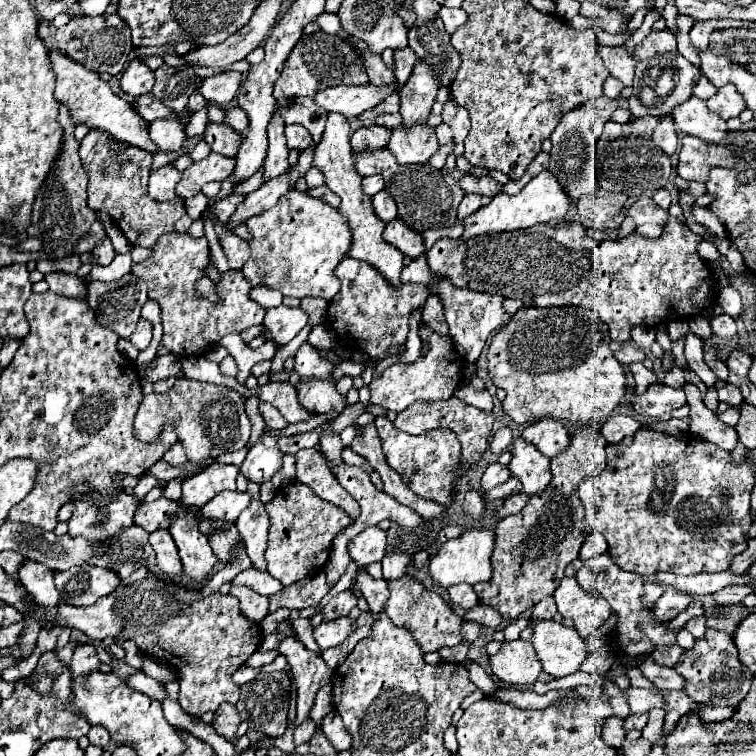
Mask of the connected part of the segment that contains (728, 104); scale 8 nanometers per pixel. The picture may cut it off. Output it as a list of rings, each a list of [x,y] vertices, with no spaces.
[[[727,84],[725,88],[719,88],[713,98],[707,100],[707,108],[719,114],[723,120],[729,120],[733,116],[739,116],[739,112],[745,108],[745,102],[739,96],[737,88],[733,84]]]

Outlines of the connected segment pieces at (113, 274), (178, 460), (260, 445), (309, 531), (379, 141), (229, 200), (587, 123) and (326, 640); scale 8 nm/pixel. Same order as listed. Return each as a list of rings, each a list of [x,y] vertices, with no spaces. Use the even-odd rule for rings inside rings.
[[[117,254],[115,260],[109,266],[93,266],[93,270],[91,270],[91,274],[87,276],[85,282],[119,280],[121,276],[129,274],[129,270],[131,270],[131,256],[129,254]]]
[[[177,442],[177,444],[173,444],[173,448],[163,456],[163,460],[165,460],[165,462],[169,462],[169,464],[173,464],[173,468],[181,468],[181,466],[187,462],[183,446],[181,446],[179,442]]]
[[[265,432],[257,440],[257,444],[247,452],[245,462],[241,464],[241,472],[247,480],[261,484],[265,480],[271,480],[271,476],[281,468],[281,458],[283,454],[279,452],[277,436]]]
[[[301,482],[279,488],[275,492],[275,498],[265,504],[265,510],[271,520],[265,550],[267,572],[283,586],[291,586],[303,580],[303,576],[307,576],[311,568],[323,568],[329,560],[335,534],[353,522],[353,518],[345,514],[339,506],[321,500],[309,486]]]
[[[371,126],[371,128],[359,128],[355,130],[355,134],[351,136],[351,150],[361,152],[361,150],[377,150],[387,146],[389,138],[391,138],[391,128],[387,126]]]
[[[231,194],[231,196],[215,202],[215,204],[213,204],[213,212],[217,214],[217,218],[219,218],[223,224],[227,224],[227,220],[233,216],[235,208],[237,208],[243,200],[245,200],[245,196],[235,196],[235,194]]]
[[[599,96],[595,100],[589,100],[575,110],[567,112],[559,126],[551,134],[551,160],[549,160],[549,172],[563,184],[563,190],[567,196],[571,196],[571,208],[567,212],[567,220],[579,222],[577,214],[577,202],[585,194],[593,194],[597,190],[597,176],[595,176],[595,142],[603,132],[603,124],[609,120],[611,112],[617,108],[617,102],[605,96]]]
[[[345,616],[345,618],[337,618],[337,620],[331,620],[331,622],[319,624],[315,628],[313,636],[315,636],[319,648],[325,650],[325,648],[343,644],[349,638],[349,634],[353,632],[353,628],[355,628],[355,620]]]

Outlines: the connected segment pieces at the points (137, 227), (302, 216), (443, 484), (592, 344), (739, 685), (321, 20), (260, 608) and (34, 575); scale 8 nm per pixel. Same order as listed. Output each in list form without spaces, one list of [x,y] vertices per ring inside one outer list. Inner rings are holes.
[[[89,130],[79,148],[83,168],[89,176],[89,188],[87,188],[89,206],[93,210],[105,210],[133,246],[153,248],[155,240],[159,240],[163,232],[175,232],[175,222],[185,214],[183,198],[171,202],[151,200],[147,194],[147,178],[153,162],[151,152],[131,146],[127,148],[125,154],[119,154],[117,150],[109,148],[107,140],[109,140],[107,132]]]
[[[289,188],[271,210],[245,220],[245,226],[251,232],[251,240],[247,240],[251,256],[241,270],[251,288],[265,286],[279,290],[283,296],[319,296],[325,300],[331,300],[339,292],[339,280],[333,270],[349,252],[351,232],[345,216],[335,208],[307,192]]]
[[[387,416],[375,418],[375,426],[383,444],[383,454],[387,464],[401,476],[401,480],[421,498],[431,500],[441,506],[451,506],[455,502],[453,486],[463,476],[461,468],[461,444],[451,430],[429,430],[419,436],[411,436],[393,426]]]
[[[519,308],[489,344],[489,374],[507,392],[503,410],[517,424],[543,418],[589,424],[607,420],[623,400],[627,376],[609,348],[607,326],[589,308]]]
[[[707,628],[705,638],[697,640],[691,650],[685,650],[673,668],[685,680],[683,692],[687,692],[695,702],[707,706],[735,708],[747,696],[753,678],[753,674],[747,672],[747,668],[743,668],[743,662],[739,662],[733,638],[717,628]]]
[[[321,12],[315,20],[315,24],[319,24],[319,28],[327,34],[341,34],[341,36],[349,36],[343,28],[341,28],[341,22],[337,18],[337,14],[329,14],[329,12]]]
[[[233,586],[229,590],[231,596],[235,596],[239,600],[239,606],[241,606],[241,612],[253,620],[253,622],[261,622],[267,612],[269,612],[269,598],[267,596],[261,596],[257,592],[253,592],[251,588],[239,588],[239,586]]]
[[[25,560],[19,568],[19,576],[27,592],[35,598],[35,604],[45,610],[49,624],[55,624],[59,608],[59,590],[53,584],[53,572],[43,564]]]

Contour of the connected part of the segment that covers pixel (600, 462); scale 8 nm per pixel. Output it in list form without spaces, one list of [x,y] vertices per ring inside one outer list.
[[[577,430],[569,448],[551,458],[551,484],[541,494],[531,496],[519,514],[507,516],[497,524],[495,550],[491,556],[493,576],[487,582],[475,584],[473,590],[477,592],[479,602],[495,608],[505,622],[513,622],[539,600],[553,596],[563,580],[565,566],[577,558],[581,542],[589,536],[589,528],[583,522],[585,510],[577,496],[577,486],[583,478],[603,472],[605,446],[607,442],[599,430]]]

